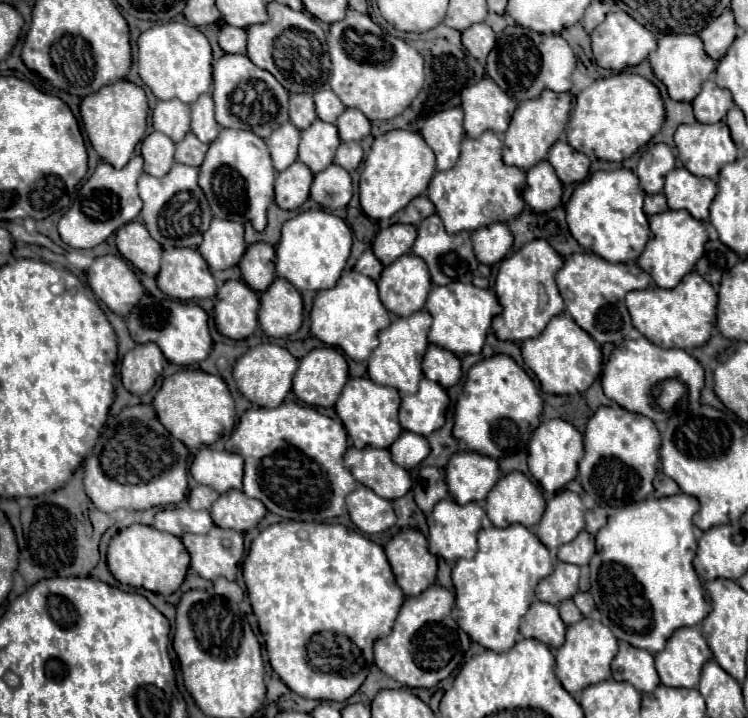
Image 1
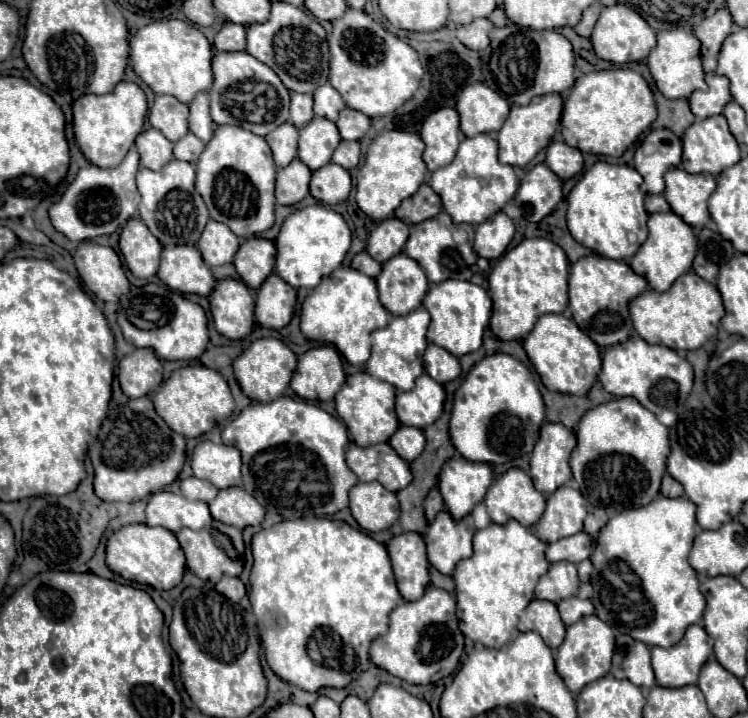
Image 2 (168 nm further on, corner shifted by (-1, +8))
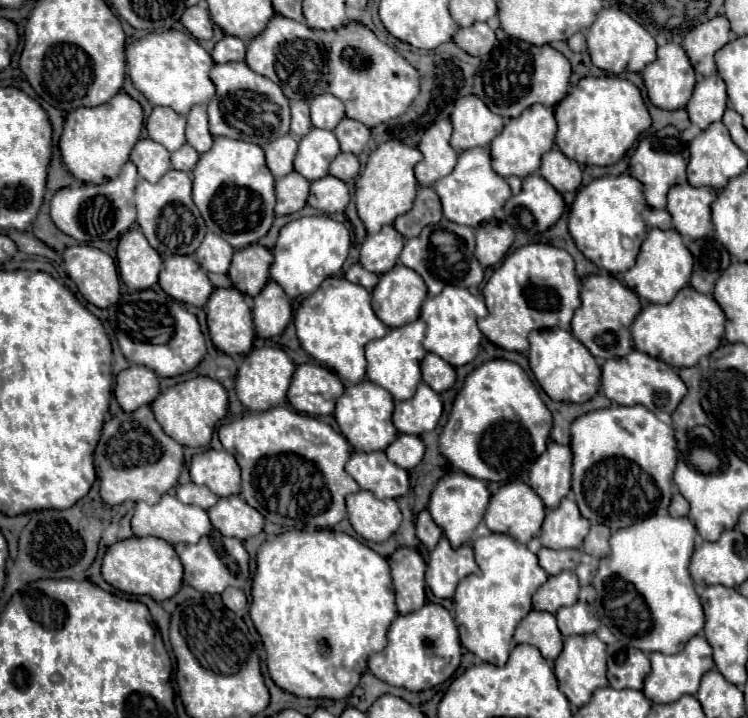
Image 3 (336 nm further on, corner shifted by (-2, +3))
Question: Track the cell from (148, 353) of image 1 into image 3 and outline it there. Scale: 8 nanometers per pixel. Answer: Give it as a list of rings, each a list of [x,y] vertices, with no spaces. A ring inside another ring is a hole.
[[[130,365],[128,369],[116,375],[116,389],[114,395],[118,405],[130,413],[140,405],[150,405],[160,391],[158,375],[142,365]]]

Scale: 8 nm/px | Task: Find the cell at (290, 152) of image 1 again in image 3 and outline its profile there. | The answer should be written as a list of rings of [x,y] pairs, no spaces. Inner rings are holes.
[[[290,133],[284,137],[278,137],[276,141],[270,141],[268,145],[264,145],[268,169],[272,171],[272,175],[276,179],[288,175],[294,169],[296,151],[298,151],[298,141]]]

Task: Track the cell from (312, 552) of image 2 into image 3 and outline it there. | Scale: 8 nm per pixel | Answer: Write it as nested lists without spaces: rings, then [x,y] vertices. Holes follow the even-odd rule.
[[[328,529],[280,533],[258,549],[250,617],[262,637],[270,677],[280,689],[308,699],[348,697],[366,671],[368,657],[384,649],[388,625],[398,617],[388,561],[346,533]]]

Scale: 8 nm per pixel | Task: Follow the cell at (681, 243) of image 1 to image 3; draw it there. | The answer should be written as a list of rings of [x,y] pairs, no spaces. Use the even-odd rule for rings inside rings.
[[[652,227],[648,231],[648,237],[644,239],[644,245],[640,247],[640,253],[636,257],[636,265],[628,269],[622,279],[624,283],[638,293],[638,297],[650,301],[650,303],[668,303],[672,297],[690,281],[692,273],[692,253],[682,243],[682,235],[676,229],[656,229]]]

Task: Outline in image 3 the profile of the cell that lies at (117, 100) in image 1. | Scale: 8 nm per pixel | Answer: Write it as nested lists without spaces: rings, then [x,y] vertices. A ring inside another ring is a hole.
[[[120,91],[108,103],[98,107],[80,107],[68,113],[60,137],[60,151],[68,171],[88,183],[100,183],[120,173],[122,165],[130,159],[130,151],[140,139],[144,127],[142,105],[128,93]]]

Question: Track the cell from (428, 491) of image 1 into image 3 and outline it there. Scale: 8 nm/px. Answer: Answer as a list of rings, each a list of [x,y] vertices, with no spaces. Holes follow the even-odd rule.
[[[424,509],[416,519],[416,535],[428,547],[428,551],[432,551],[436,547],[436,541],[442,535],[442,529],[434,523],[434,519],[432,519],[428,509]]]

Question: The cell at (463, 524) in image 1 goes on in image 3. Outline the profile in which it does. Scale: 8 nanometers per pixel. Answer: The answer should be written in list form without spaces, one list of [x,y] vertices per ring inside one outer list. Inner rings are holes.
[[[446,535],[440,537],[438,545],[430,551],[428,569],[426,569],[426,585],[432,589],[436,597],[454,597],[456,585],[468,573],[478,573],[478,565],[474,561],[474,551],[470,545],[452,547]]]

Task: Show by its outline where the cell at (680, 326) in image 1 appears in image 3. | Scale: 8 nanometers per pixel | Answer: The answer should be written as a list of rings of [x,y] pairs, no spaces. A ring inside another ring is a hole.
[[[686,285],[684,289],[680,289],[674,301],[666,305],[646,305],[634,319],[630,331],[636,349],[648,353],[650,357],[662,359],[672,367],[692,367],[700,361],[700,357],[710,355],[718,349],[724,337],[724,323],[726,317],[716,299]]]

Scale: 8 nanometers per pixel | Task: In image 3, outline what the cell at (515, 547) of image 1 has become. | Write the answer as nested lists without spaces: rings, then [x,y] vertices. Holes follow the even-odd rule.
[[[490,533],[488,537],[476,539],[474,555],[476,555],[476,563],[482,569],[482,573],[464,577],[458,583],[456,595],[454,595],[454,613],[456,613],[458,631],[460,631],[460,641],[468,651],[472,651],[482,661],[488,661],[494,665],[504,665],[504,661],[508,661],[516,625],[530,613],[530,609],[532,609],[530,599],[536,593],[536,589],[548,579],[548,573],[544,573],[544,569],[538,565],[536,555],[526,545],[518,543],[514,537],[504,535],[504,533]]]

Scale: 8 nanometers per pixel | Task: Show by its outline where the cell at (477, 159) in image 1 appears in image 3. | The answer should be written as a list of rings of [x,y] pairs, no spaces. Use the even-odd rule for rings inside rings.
[[[474,147],[466,149],[460,153],[458,163],[454,171],[448,177],[442,177],[440,181],[434,183],[434,191],[438,193],[444,209],[444,217],[466,227],[480,227],[488,223],[496,211],[504,207],[504,203],[512,197],[510,185],[506,183],[504,177],[500,177],[492,165],[490,165],[490,151],[484,147]]]

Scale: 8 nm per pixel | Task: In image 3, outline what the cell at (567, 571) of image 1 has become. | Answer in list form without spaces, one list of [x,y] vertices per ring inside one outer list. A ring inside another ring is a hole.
[[[562,571],[558,575],[550,575],[548,581],[534,593],[532,607],[538,611],[556,613],[560,607],[574,605],[578,601],[578,577],[574,571]]]

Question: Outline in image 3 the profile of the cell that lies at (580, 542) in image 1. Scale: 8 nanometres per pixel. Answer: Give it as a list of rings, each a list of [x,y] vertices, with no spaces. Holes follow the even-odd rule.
[[[542,547],[538,551],[538,561],[540,567],[548,573],[548,575],[556,575],[564,569],[576,569],[580,565],[582,553],[578,549],[546,549]]]

